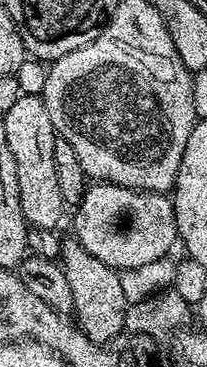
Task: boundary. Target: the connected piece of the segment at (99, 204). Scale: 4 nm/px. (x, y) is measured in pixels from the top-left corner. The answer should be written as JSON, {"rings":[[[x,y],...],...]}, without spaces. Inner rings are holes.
{"rings":[[[95,181],[84,191],[74,211],[74,238],[93,257],[118,271],[171,255],[171,246],[177,243],[175,204],[158,191],[137,191],[133,187]]]}

